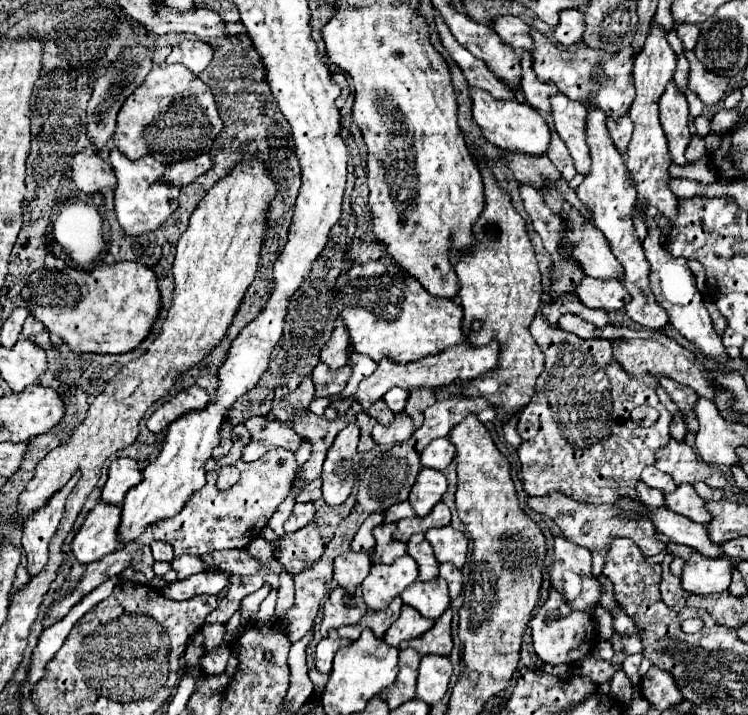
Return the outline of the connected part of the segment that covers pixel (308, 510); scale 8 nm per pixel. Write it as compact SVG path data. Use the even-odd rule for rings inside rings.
M303 502L303 504L295 504L291 516L285 522L285 532L297 532L303 526L307 526L311 520L315 518L315 506L313 502Z

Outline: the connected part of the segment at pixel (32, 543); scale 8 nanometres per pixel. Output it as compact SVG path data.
M75 472L73 478L61 490L57 490L53 494L53 498L49 498L49 502L45 506L37 508L31 516L25 518L21 546L23 546L23 552L27 556L27 572L29 572L29 576L35 576L45 568L49 540L55 534L55 530L59 526L59 520L63 516L65 498L69 496L73 486L77 484L79 476L81 474Z

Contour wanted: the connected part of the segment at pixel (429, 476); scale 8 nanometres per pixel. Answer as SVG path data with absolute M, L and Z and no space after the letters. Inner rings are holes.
M423 468L409 492L409 502L417 516L427 516L447 490L447 480L433 468Z

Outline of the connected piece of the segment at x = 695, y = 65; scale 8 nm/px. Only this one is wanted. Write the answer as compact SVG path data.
M685 50L683 54L685 54L685 58L687 58L689 64L691 64L689 88L691 88L705 104L709 104L709 106L711 106L711 104L717 104L717 102L723 98L723 94L725 94L725 90L727 90L727 86L729 86L729 78L717 76L717 74L705 70L703 64L701 64L701 62L697 60L697 56L693 54L693 50Z

